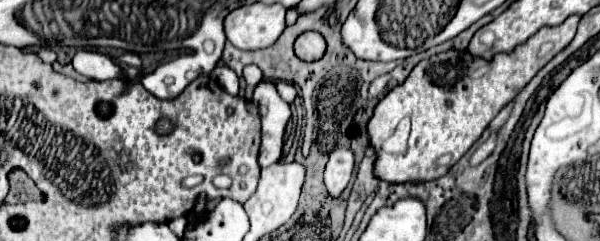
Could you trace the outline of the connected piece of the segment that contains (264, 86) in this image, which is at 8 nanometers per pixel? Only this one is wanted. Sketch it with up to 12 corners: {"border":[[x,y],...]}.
{"border":[[274,82],[254,88],[262,118],[262,168],[282,156],[290,106]]}

